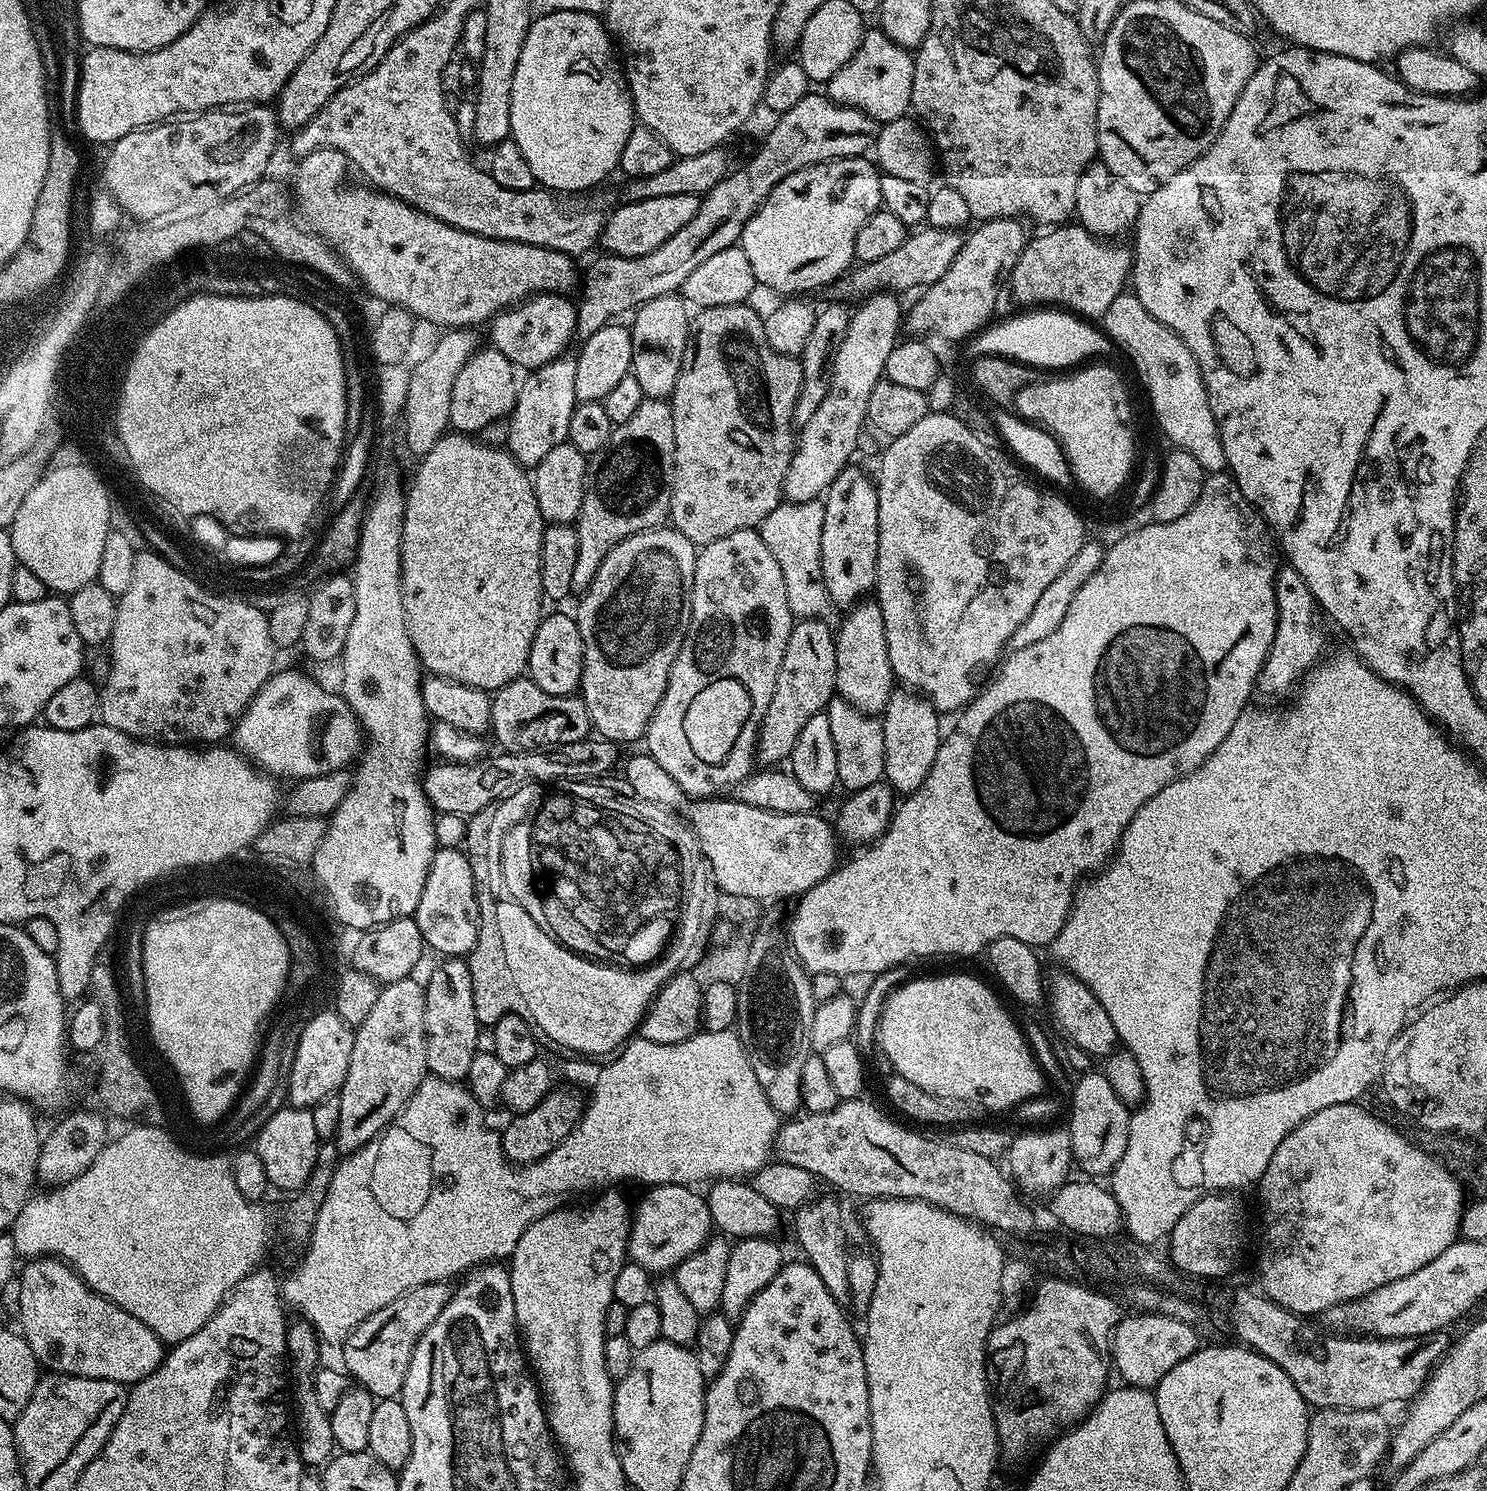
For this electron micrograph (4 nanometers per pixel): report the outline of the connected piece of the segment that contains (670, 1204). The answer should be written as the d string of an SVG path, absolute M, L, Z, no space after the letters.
M657 1184L649 1187L648 1192L640 1200L640 1205L635 1205L632 1213L632 1229L628 1235L628 1255L631 1263L642 1266L653 1274L671 1273L690 1254L694 1254L713 1235L714 1225L710 1218L707 1199L696 1193L695 1187L687 1184Z

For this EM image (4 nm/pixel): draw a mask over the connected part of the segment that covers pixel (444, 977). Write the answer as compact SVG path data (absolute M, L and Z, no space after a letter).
M444 958L424 984L426 994L426 1062L431 1075L463 1081L481 1047L482 1025L475 1014L474 990L467 959Z

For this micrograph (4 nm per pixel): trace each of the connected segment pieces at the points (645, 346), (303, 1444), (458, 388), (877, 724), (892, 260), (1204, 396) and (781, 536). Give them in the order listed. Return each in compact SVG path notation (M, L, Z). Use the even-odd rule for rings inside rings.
M676 294L654 298L635 309L632 318L630 331L633 354L630 374L638 378L638 386L642 386L645 398L668 400L678 382L678 370L682 370L682 358L686 350L690 323L689 305Z
M303 1318L291 1321L287 1330L287 1346L289 1361L294 1364L294 1396L296 1398L296 1408L294 1404L294 1418L298 1420L297 1447L300 1449L300 1459L307 1466L323 1467L335 1453L336 1447L333 1442L333 1431L330 1425L331 1413L322 1409L318 1403L315 1388L314 1373L317 1371L320 1362L320 1339L313 1330L313 1326Z
M488 346L478 350L462 366L458 378L454 378L454 390L450 390L449 425L460 434L478 434L482 426L505 419L516 402L518 372L506 357ZM517 375L517 376L516 376Z
M834 698L826 709L830 718L830 735L834 738L834 754L838 754L838 784L849 793L874 786L884 780L884 722L879 715L850 706L850 702Z
M921 227L919 230L913 231L902 242L902 246L898 246L898 250L886 254L886 258L878 258L878 262L853 267L850 272L852 281L848 284L848 292L852 296L867 298L875 296L878 292L886 291L901 294L900 292L908 292L911 288L919 289L921 286L938 282L938 278L942 278L942 274L946 274L946 270L950 270L950 262L954 262L954 258L958 258L961 243L960 232Z
M1128 290L1110 302L1110 310L1106 310L1102 318L1102 331L1115 347L1117 344L1132 359L1148 391L1152 412L1161 430L1168 435L1171 447L1194 457L1205 473L1225 471L1226 454L1222 450L1216 419L1210 410L1208 391L1198 362L1194 354L1190 354L1190 346L1186 346L1170 326L1162 326L1162 322L1158 322L1158 318L1154 318L1154 314L1150 314L1140 299Z
M821 501L781 503L763 519L758 529L767 549L782 569L787 605L795 619L817 619L827 615L832 603L821 568L822 523L825 517Z

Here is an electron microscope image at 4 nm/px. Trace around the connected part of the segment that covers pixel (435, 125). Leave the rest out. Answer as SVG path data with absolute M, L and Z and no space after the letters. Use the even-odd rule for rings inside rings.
M437 10L430 19L422 21L405 36L401 36L380 59L378 66L338 90L338 94L334 94L334 98L330 98L330 102L326 102L326 106L322 106L322 110L310 118L310 122L306 122L306 126L291 133L293 157L310 154L315 148L333 148L348 157L351 167L355 171L357 168L368 179L365 181L371 187L389 192L402 202L458 230L495 240L546 246L550 250L580 258L583 252L590 251L595 244L597 247L604 231L606 212L592 204L563 204L560 201L563 199L557 193L540 186L525 192L506 190L498 186L498 182L494 182L492 175L483 167L475 168L472 165L468 157L469 149L458 134L453 109L448 108L444 101L444 71L452 60L452 51L457 51L461 34L462 30L458 30L458 34L454 34L454 30L446 32L444 16Z

